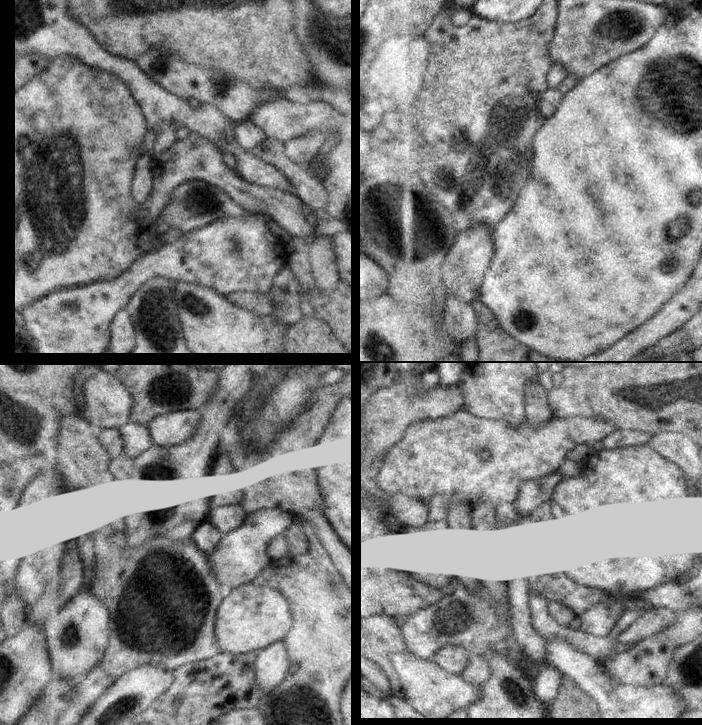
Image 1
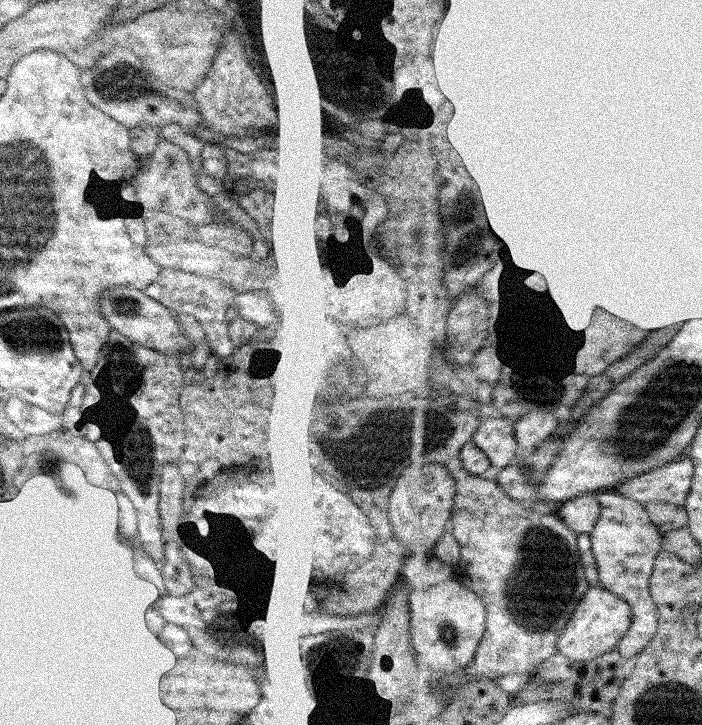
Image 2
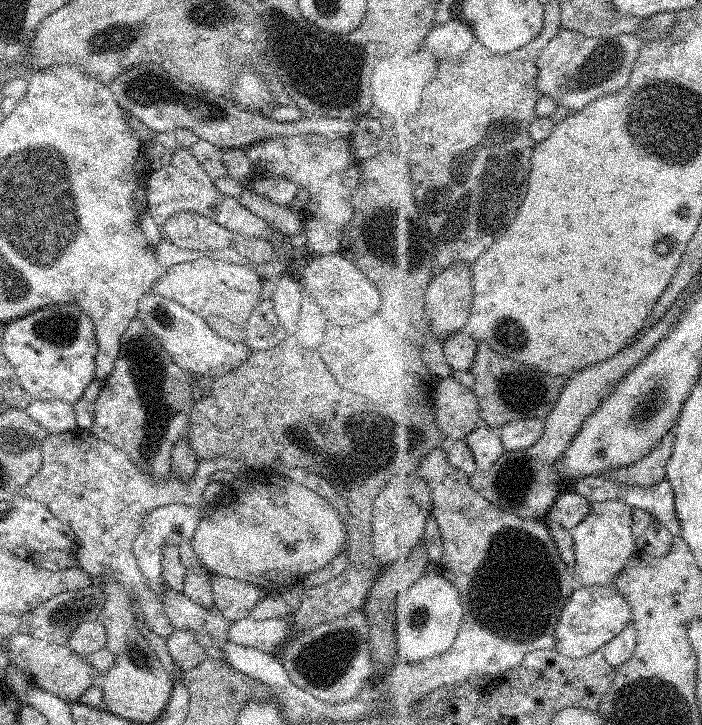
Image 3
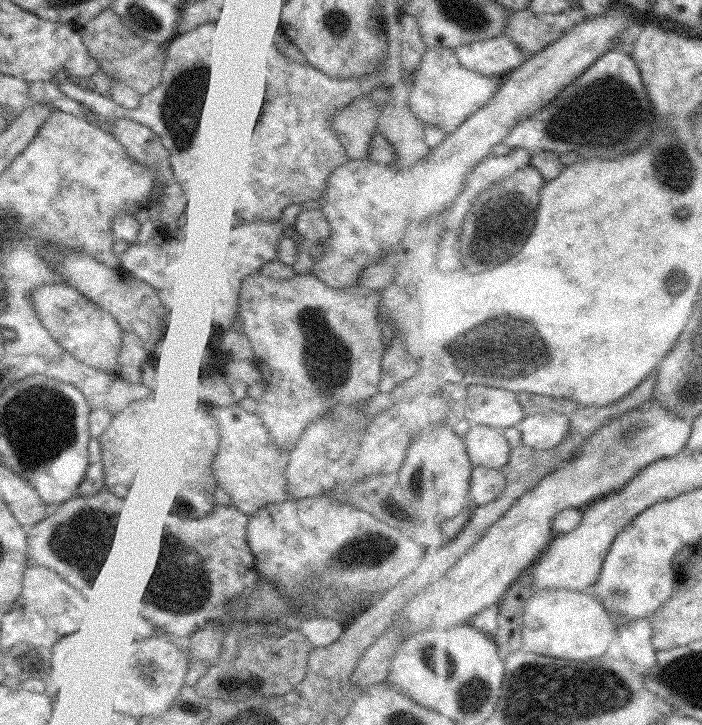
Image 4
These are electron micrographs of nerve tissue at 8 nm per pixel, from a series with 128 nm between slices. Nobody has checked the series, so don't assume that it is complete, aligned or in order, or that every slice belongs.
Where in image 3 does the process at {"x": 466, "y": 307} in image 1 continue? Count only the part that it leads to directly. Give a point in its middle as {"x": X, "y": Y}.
{"x": 462, "y": 351}

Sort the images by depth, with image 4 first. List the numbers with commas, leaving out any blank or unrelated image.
4, 2, 3, 1

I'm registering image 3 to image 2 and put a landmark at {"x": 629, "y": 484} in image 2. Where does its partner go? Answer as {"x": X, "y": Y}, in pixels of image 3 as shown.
{"x": 611, "y": 485}

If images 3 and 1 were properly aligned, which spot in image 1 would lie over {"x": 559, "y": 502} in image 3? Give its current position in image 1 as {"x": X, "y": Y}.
{"x": 208, "y": 512}

